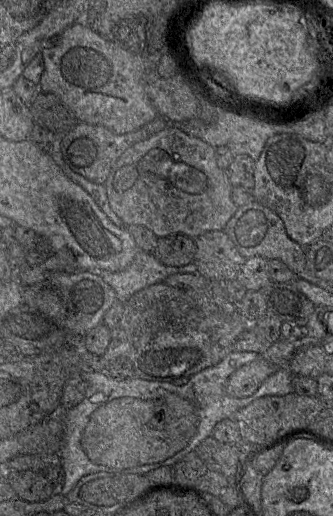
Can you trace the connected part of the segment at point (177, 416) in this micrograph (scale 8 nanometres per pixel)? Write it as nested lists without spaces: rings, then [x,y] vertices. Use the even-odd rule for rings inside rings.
[[[232,351],[216,365],[191,376],[189,381],[181,386],[139,377],[116,379],[106,372],[81,372],[80,377],[86,382],[84,399],[73,408],[60,412],[63,416],[64,432],[59,455],[62,458],[65,479],[57,493],[66,496],[83,476],[97,472],[128,472],[146,475],[160,467],[173,467],[185,455],[194,451],[203,440],[212,436],[218,422],[234,418],[237,411],[258,398],[294,393],[293,374],[288,367],[279,367],[251,396],[235,398],[227,393],[227,382],[230,376],[259,356],[260,354],[256,352]]]

